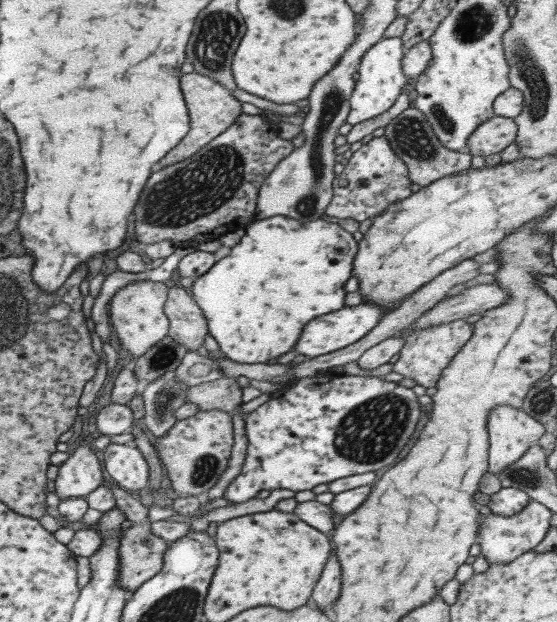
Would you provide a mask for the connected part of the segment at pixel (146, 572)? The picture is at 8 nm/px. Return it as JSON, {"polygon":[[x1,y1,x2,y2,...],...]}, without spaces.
{"polygon":[[108,478,102,480,100,484,110,490,111,495,114,497,114,507,122,510,125,519,132,524,126,531,123,531,117,548,119,564,117,585,125,588,127,592,133,593,138,586,152,578,161,569,163,552,168,544,151,534,149,528,152,523,147,520,148,508,141,505,136,496,130,494,127,490,124,491,119,488,116,483,111,482]]}

